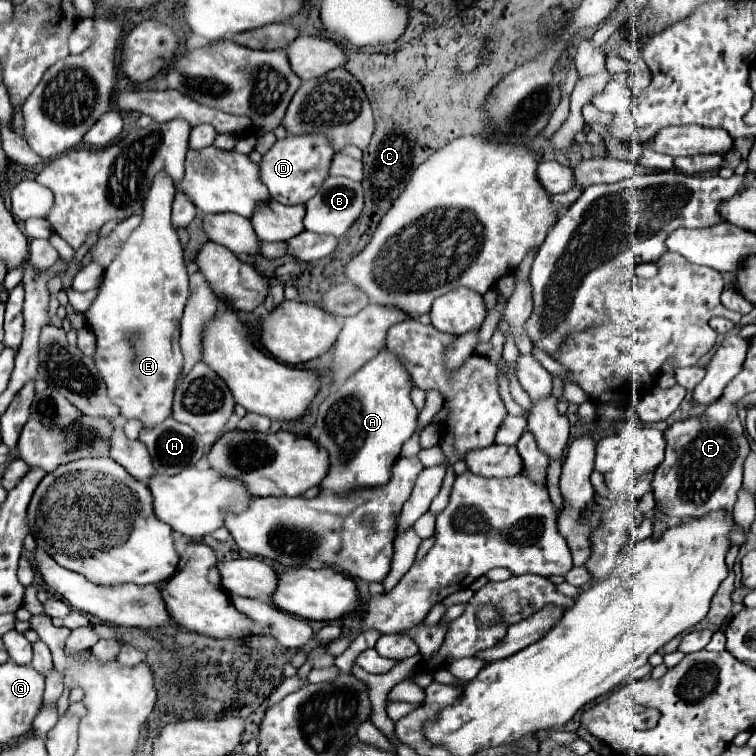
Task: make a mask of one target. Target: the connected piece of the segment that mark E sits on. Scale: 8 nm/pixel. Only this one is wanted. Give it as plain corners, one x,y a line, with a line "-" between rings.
159,173
159,177
155,177
145,197
143,223
131,233
111,265
105,269
105,277
99,285
97,297
85,311
87,327
97,337
93,361
107,387
107,395
121,409
123,419
139,419
145,429
151,429
171,417
175,385
183,371
183,355
179,349
179,321
189,297
189,275
177,231
171,225
171,203
175,191
175,183
165,173

